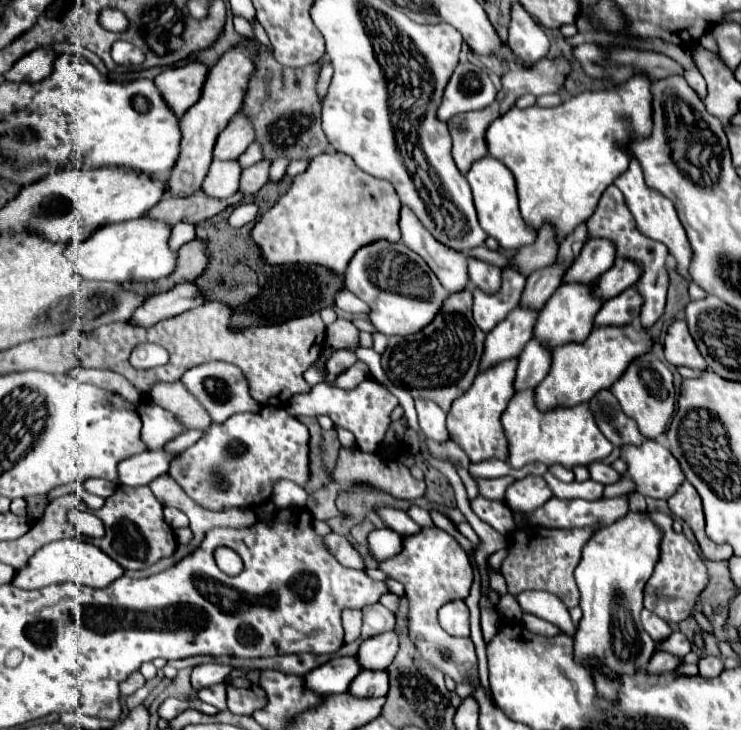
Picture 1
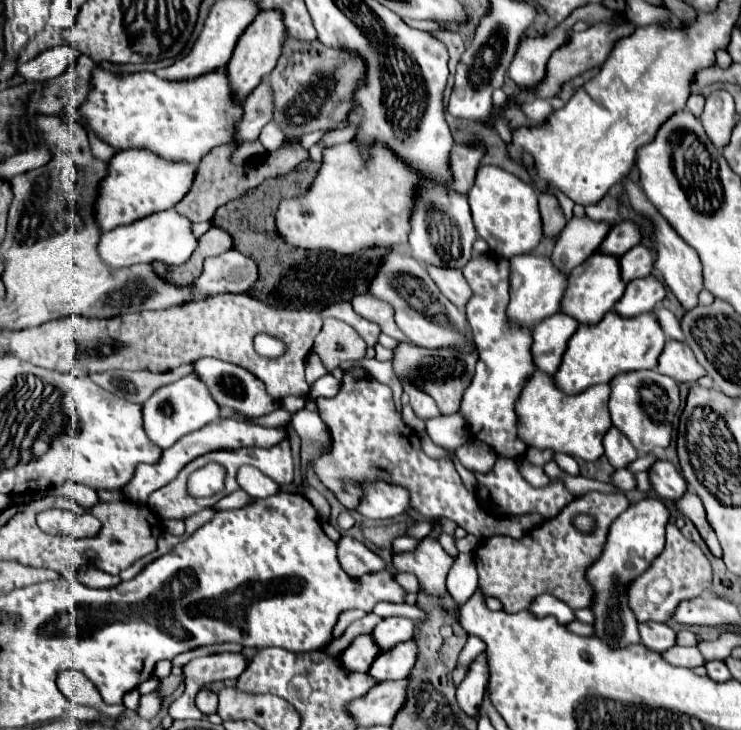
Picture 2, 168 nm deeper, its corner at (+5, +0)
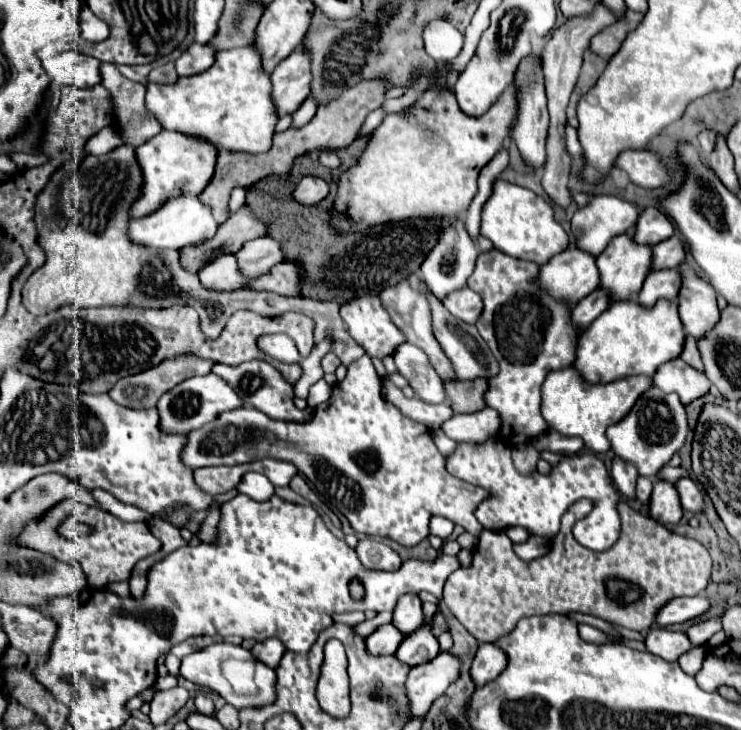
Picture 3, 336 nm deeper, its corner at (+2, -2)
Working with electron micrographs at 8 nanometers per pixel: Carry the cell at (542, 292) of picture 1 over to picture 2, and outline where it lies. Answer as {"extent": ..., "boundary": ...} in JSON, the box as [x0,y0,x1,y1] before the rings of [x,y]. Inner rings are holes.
{"extent":[551,215,611,273],"boundary":[[[573,215],[573,219],[565,225],[563,233],[559,235],[555,251],[551,255],[553,263],[565,273],[575,269],[575,265],[581,265],[589,255],[599,249],[609,229],[611,225],[603,225],[603,221],[591,221],[587,215]]]}

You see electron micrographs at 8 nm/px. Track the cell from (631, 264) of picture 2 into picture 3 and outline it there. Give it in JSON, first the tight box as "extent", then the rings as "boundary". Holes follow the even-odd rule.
{"extent":[650,235,684,271],"boundary":[[[674,235],[674,237],[670,237],[670,239],[666,239],[666,241],[652,247],[650,271],[672,269],[672,267],[678,267],[682,261],[684,261],[684,245]]]}

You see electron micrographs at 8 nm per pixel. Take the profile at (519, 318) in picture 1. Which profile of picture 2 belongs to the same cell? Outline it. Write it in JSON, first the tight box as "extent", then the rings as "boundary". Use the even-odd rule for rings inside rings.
{"extent":[507,255,567,327],"boundary":[[[519,255],[511,259],[511,303],[507,315],[513,323],[533,327],[541,319],[559,311],[559,301],[563,299],[563,289],[567,289],[567,275],[555,269],[549,257],[539,255]]]}

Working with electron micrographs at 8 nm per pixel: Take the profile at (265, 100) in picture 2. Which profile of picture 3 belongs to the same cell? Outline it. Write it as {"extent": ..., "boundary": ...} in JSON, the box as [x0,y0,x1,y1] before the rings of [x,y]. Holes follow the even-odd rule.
{"extent":[270,49,310,117],"boundary":[[[296,49],[288,55],[270,75],[272,79],[272,103],[276,117],[290,115],[308,97],[310,89],[310,55]]]}

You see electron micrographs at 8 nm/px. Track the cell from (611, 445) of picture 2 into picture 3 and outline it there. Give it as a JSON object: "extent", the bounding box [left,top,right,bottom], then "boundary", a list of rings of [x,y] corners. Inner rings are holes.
{"extent":[610,457,638,497],"boundary":[[[614,457],[612,459],[612,467],[610,467],[610,475],[614,479],[614,483],[618,485],[618,489],[626,495],[626,497],[634,497],[634,487],[636,487],[636,479],[638,479],[638,469],[634,469],[632,463]]]}

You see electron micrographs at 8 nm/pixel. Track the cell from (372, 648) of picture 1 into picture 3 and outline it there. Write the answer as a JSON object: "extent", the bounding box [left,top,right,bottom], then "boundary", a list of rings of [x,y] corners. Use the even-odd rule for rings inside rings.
{"extent":[392,595,424,635],"boundary":[[[402,595],[402,599],[398,599],[398,605],[392,613],[392,625],[402,635],[410,635],[424,625],[424,613],[418,595]]]}

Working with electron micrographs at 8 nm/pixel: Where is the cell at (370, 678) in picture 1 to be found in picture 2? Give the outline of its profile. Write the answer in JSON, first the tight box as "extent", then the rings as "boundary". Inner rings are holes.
{"extent":[369,641,419,681],"boundary":[[[403,641],[389,651],[383,651],[375,663],[369,669],[369,675],[375,677],[377,681],[387,681],[387,679],[405,679],[407,673],[415,667],[419,649],[415,649],[415,641]]]}

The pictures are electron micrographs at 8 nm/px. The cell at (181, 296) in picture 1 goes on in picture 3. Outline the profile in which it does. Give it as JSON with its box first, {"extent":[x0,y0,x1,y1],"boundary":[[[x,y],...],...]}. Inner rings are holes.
{"extent":[238,237,282,279],"boundary":[[[260,237],[250,243],[246,243],[238,253],[238,271],[246,279],[258,279],[260,275],[266,275],[276,263],[282,261],[282,251],[278,243],[270,237]]]}

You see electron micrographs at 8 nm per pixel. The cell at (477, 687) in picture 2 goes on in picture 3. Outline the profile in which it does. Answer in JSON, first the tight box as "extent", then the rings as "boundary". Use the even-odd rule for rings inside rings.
{"extent":[470,643,506,687],"boundary":[[[482,643],[472,661],[470,677],[476,687],[482,687],[482,685],[494,681],[500,675],[500,671],[504,671],[504,667],[506,667],[504,651],[494,647],[492,643]]]}

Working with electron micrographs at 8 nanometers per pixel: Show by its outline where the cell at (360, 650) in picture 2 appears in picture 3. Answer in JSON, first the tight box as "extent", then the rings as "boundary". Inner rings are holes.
{"extent":[366,625,402,655],"boundary":[[[382,625],[378,627],[372,635],[368,635],[366,641],[366,651],[370,655],[394,655],[398,645],[402,643],[402,633],[392,627],[392,625]]]}

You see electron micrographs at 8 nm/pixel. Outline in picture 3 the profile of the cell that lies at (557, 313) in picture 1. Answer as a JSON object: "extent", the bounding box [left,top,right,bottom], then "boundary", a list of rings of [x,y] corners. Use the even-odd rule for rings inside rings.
{"extent":[596,233,650,301],"boundary":[[[628,233],[610,241],[596,259],[600,289],[610,293],[610,301],[628,301],[640,291],[650,269],[650,247],[636,245]]]}

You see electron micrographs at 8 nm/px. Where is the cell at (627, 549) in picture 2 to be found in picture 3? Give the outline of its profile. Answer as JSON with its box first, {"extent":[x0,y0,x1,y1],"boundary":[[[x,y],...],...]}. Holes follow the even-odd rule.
{"extent":[648,481,682,525],"boundary":[[[668,481],[654,483],[654,491],[648,505],[648,517],[662,525],[674,525],[682,519],[682,505],[672,483]]]}

